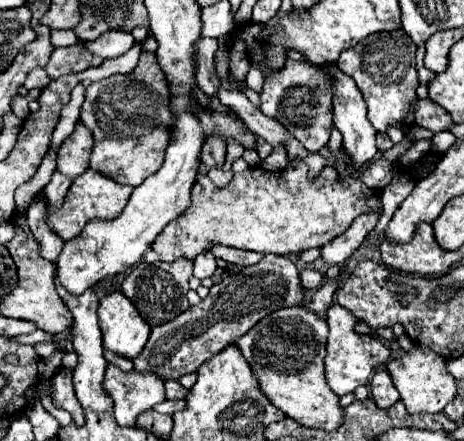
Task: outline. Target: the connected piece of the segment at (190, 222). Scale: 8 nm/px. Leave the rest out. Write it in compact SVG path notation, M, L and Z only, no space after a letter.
M301 162L289 164L285 170L279 172L269 172L261 166L247 168L241 174L235 174L231 184L225 188L217 188L209 176L199 176L197 182L193 184L191 190L191 204L189 208L175 220L171 220L165 230L155 238L153 250L161 254L161 260L175 260L179 256L195 258L199 252L207 250L209 244L225 244L233 248L243 248L243 250L253 250L261 254L279 254L279 256L289 256L289 254L299 254L309 248L321 248L327 242L335 240L341 236L355 218L361 214L383 214L383 204L381 204L381 192L367 188L361 180L357 178L343 178L333 166L325 166L317 178L307 178L309 168Z

